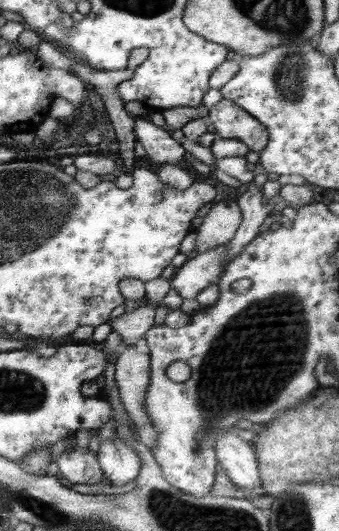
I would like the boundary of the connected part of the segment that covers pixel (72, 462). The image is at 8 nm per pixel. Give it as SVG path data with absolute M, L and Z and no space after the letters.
M89 451L63 452L57 458L59 476L68 485L82 484L108 484L112 485L103 474L97 454Z

